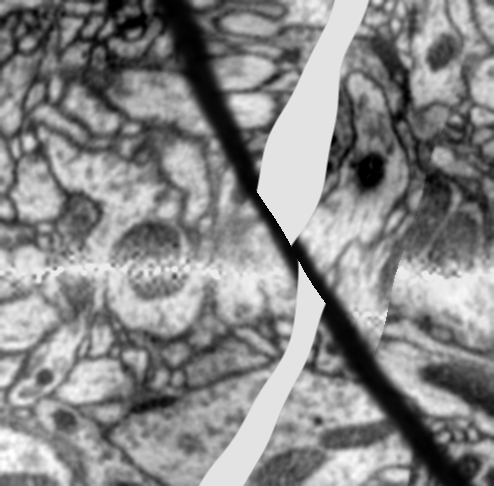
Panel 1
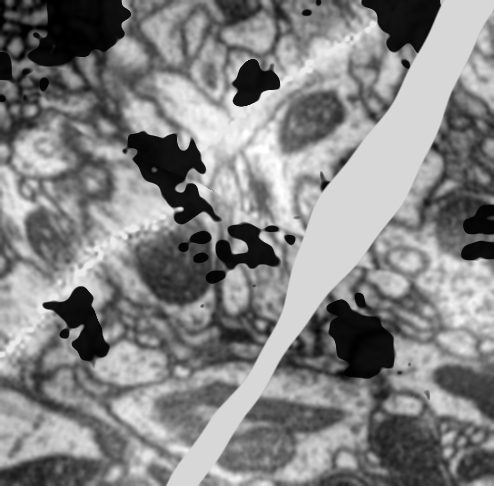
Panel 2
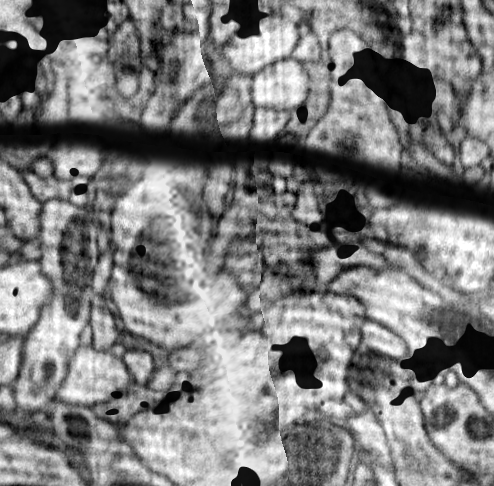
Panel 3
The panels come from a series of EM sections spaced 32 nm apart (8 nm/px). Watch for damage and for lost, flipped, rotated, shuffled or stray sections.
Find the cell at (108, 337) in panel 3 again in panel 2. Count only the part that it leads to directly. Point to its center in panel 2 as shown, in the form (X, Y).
(114, 328)

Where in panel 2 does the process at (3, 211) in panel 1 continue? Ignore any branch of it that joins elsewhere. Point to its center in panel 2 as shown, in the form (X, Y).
(1, 153)

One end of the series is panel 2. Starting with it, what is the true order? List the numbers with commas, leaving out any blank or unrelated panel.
2, 1, 3

